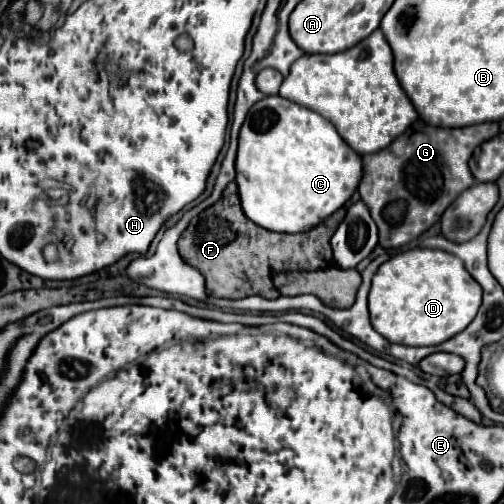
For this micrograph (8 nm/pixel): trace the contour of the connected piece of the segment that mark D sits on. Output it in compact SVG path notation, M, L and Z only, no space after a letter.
M416 248L392 256L388 262L384 262L378 268L376 276L372 278L372 288L368 294L368 310L370 310L372 326L386 340L394 344L406 344L406 346L436 346L462 332L474 320L480 308L480 300L482 300L482 288L466 272L460 258L444 250Z

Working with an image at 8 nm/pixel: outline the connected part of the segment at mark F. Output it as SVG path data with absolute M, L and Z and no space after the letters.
M230 182L222 198L192 218L190 226L182 232L178 240L178 252L186 264L200 270L206 280L206 294L216 298L246 298L246 296L262 296L262 298L278 298L278 290L270 280L270 272L286 272L286 270L320 270L334 264L330 238L336 232L338 224L346 216L346 208L336 210L316 228L302 234L278 234L264 230L250 222L238 198L238 188Z

